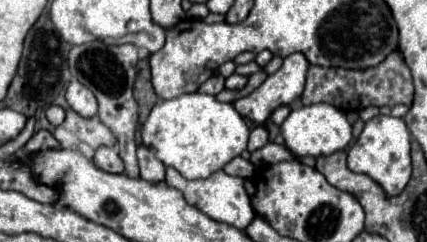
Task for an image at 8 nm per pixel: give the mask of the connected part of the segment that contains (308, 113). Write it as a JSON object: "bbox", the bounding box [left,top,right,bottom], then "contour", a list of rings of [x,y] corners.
{"bbox":[280,103,352,155],"contour":[[[316,103],[316,105],[296,105],[292,107],[290,115],[280,125],[280,133],[284,137],[286,147],[294,155],[332,155],[336,151],[342,151],[352,141],[352,125],[348,123],[346,115],[340,109],[334,109],[334,105]]]}

